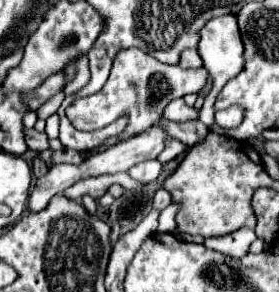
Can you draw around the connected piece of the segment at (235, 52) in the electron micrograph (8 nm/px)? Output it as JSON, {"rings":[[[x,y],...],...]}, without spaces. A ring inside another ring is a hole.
{"rings":[[[220,16],[220,18],[212,18],[210,22],[206,22],[204,30],[200,30],[198,54],[200,54],[200,58],[204,60],[204,68],[206,68],[206,70],[208,70],[208,74],[210,74],[212,89],[205,98],[203,106],[200,110],[199,120],[208,127],[215,124],[215,111],[213,109],[213,105],[216,100],[216,94],[218,94],[218,92],[222,90],[222,86],[224,86],[230,78],[234,78],[234,76],[242,70],[242,66],[244,66],[242,52],[244,52],[244,46],[242,46],[240,32],[238,32],[236,18],[234,18],[234,16]]]}

